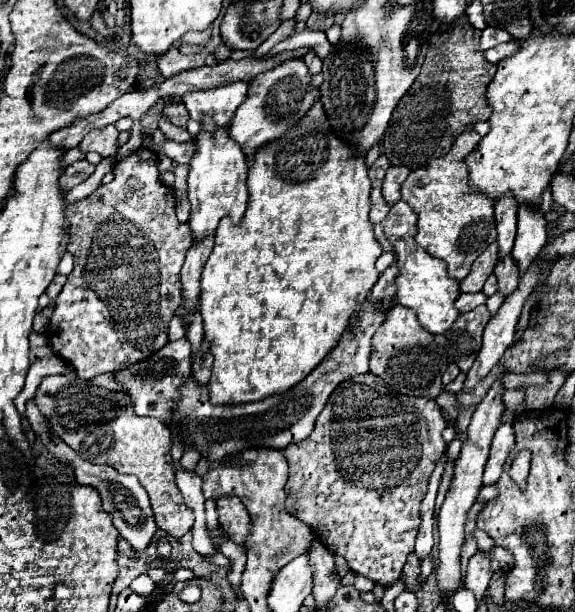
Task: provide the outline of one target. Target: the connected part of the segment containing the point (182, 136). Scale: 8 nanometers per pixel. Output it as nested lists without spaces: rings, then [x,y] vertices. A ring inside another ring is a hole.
[[[160,116],[158,128],[160,128],[160,130],[166,134],[166,138],[170,138],[170,140],[176,140],[176,142],[188,142],[188,140],[192,140],[186,128],[174,126],[166,116]]]

